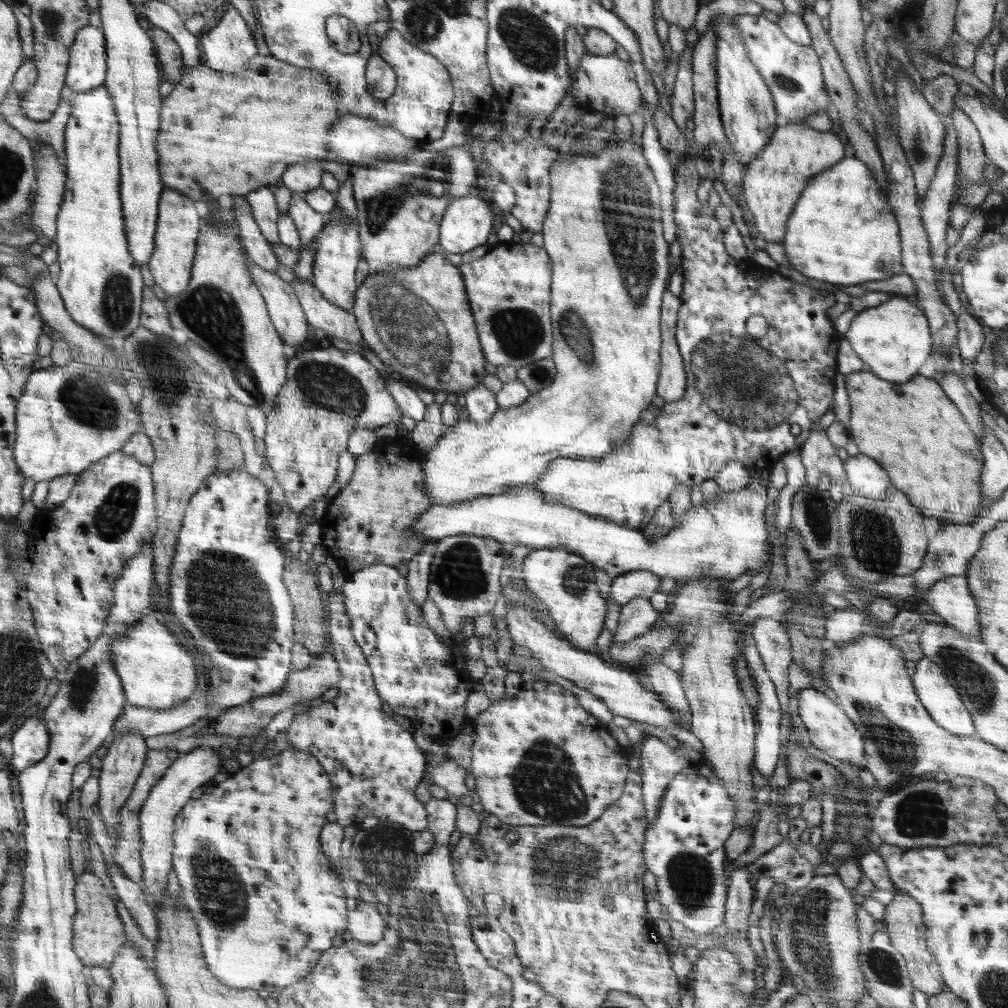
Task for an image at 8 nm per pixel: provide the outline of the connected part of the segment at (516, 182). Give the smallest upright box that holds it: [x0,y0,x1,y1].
[484,130,559,233]

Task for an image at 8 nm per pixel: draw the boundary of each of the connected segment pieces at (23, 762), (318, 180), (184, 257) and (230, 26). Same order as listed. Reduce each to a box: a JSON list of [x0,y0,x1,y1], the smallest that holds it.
[[8,715,51,771],[279,161,324,194],[148,190,202,296],[199,4,258,73]]

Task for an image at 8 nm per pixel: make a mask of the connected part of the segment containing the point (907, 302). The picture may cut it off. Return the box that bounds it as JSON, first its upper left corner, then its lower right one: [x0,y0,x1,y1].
[845,296,934,383]

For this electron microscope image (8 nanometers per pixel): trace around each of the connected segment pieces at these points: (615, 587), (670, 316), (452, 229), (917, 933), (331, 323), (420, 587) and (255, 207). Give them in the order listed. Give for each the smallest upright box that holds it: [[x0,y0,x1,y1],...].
[[611,570,662,605],[658,290,687,403],[440,192,492,255],[883,892,948,995],[291,279,363,344],[408,540,438,605],[245,188,280,247]]

